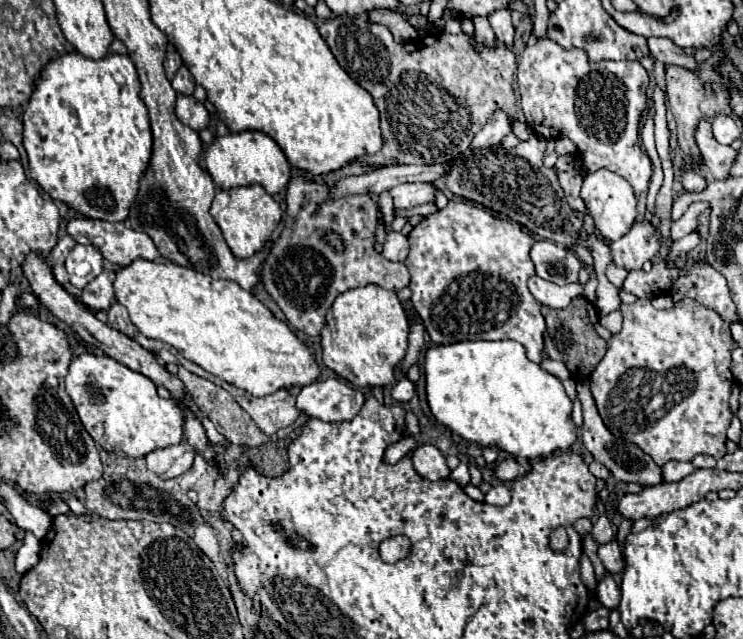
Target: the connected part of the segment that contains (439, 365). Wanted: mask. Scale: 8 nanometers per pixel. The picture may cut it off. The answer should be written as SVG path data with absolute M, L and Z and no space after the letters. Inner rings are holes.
M467 340L461 344L431 346L425 352L423 368L431 414L437 418L439 424L447 426L451 432L469 442L481 446L497 446L515 458L539 460L567 450L577 438L575 424L571 420L571 400L567 398L561 380L545 372L539 364L531 362L519 342Z

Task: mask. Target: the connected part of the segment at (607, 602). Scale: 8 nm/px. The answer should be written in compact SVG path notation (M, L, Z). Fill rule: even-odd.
M607 574L607 576L601 580L601 584L599 584L599 602L601 602L605 608L613 610L613 608L617 608L619 600L621 600L621 592L619 592L617 584L613 582L613 578Z

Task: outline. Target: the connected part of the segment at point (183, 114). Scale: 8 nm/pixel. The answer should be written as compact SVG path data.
M179 94L179 96L177 96L175 114L177 114L177 118L179 118L183 124L191 126L195 132L207 128L207 124L209 124L209 112L207 112L207 108L205 108L199 100L195 100L193 96L183 96L183 94Z

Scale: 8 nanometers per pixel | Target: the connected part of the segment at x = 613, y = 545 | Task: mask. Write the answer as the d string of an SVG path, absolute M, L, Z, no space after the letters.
M617 540L601 544L599 550L597 550L597 556L601 558L601 562L603 562L603 566L607 568L609 574L623 572L625 560L623 560L623 552L621 552L621 546L617 544Z

